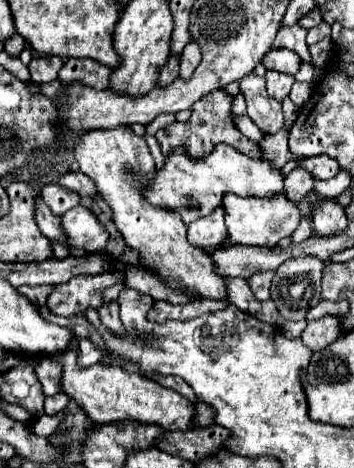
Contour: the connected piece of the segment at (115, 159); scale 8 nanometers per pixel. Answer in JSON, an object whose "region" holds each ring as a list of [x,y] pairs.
{"region":[[[120,126],[120,128],[112,128],[112,130],[92,130],[86,132],[78,146],[74,148],[76,160],[80,170],[90,176],[100,192],[100,196],[106,200],[106,204],[112,210],[112,220],[116,224],[116,228],[120,230],[120,234],[124,236],[126,244],[130,248],[134,248],[140,254],[140,264],[150,268],[152,272],[156,272],[158,276],[164,278],[164,282],[168,286],[174,288],[184,288],[200,298],[212,298],[212,300],[226,300],[226,286],[224,286],[224,278],[214,274],[214,264],[212,258],[208,254],[208,250],[202,248],[194,248],[188,238],[186,238],[186,224],[180,222],[180,216],[172,214],[168,208],[160,210],[160,206],[152,206],[148,202],[148,198],[144,198],[144,194],[140,194],[140,190],[136,190],[136,174],[152,174],[154,166],[154,158],[144,142],[142,136],[136,136],[128,126]]]}

